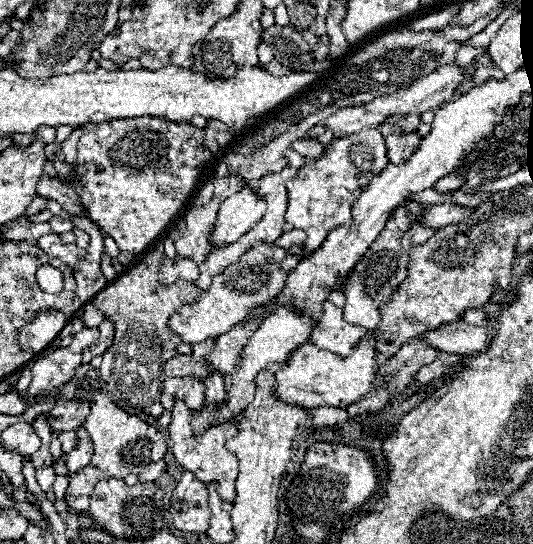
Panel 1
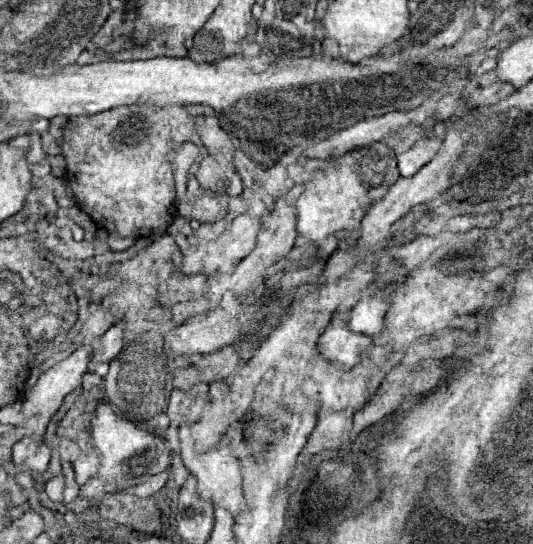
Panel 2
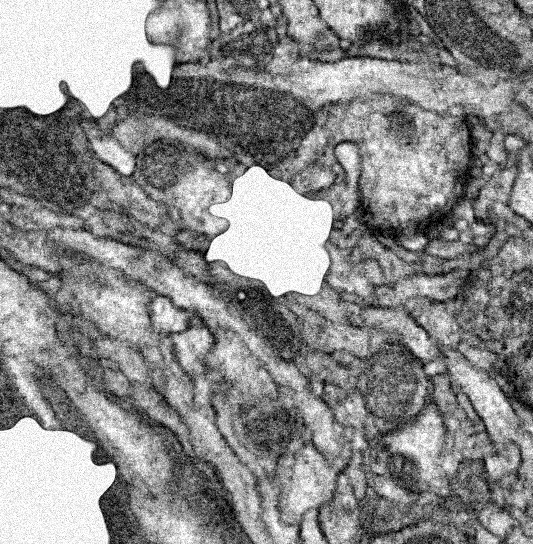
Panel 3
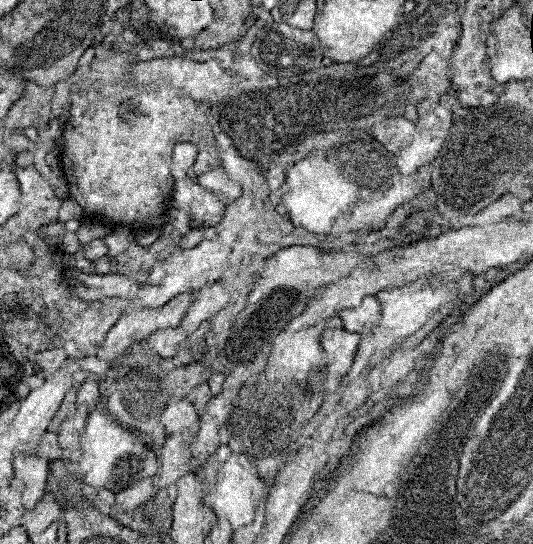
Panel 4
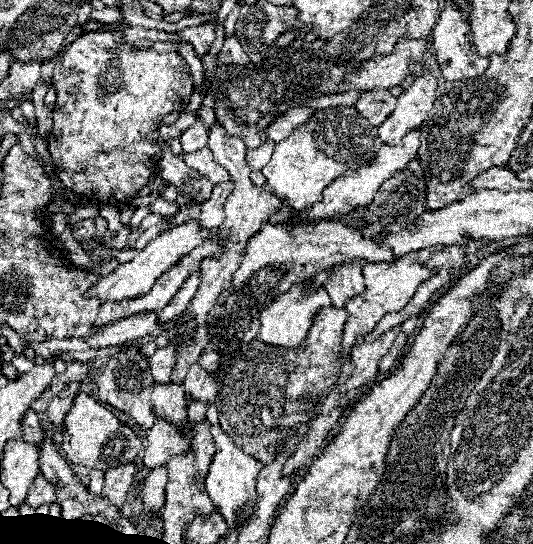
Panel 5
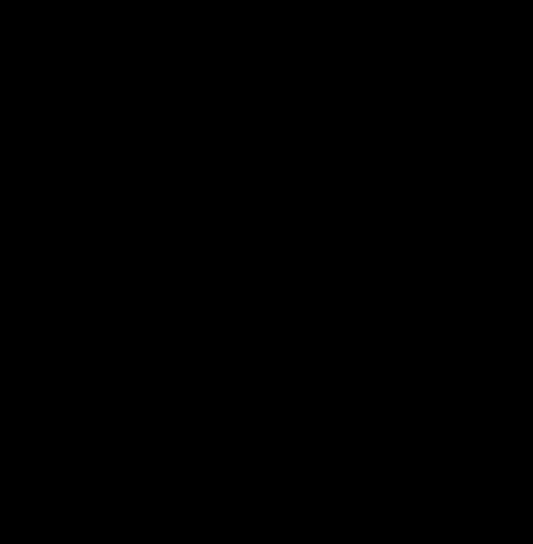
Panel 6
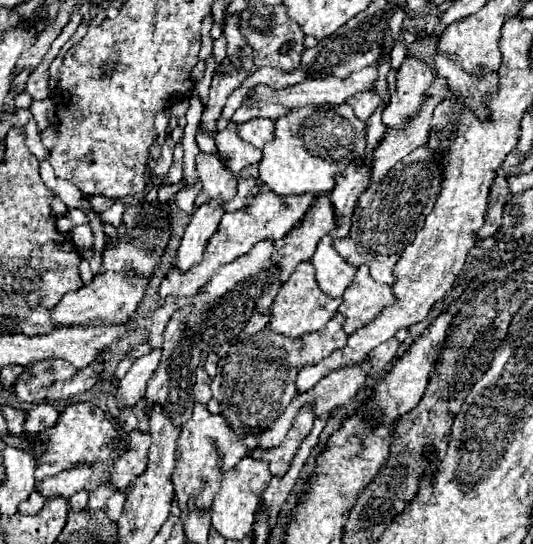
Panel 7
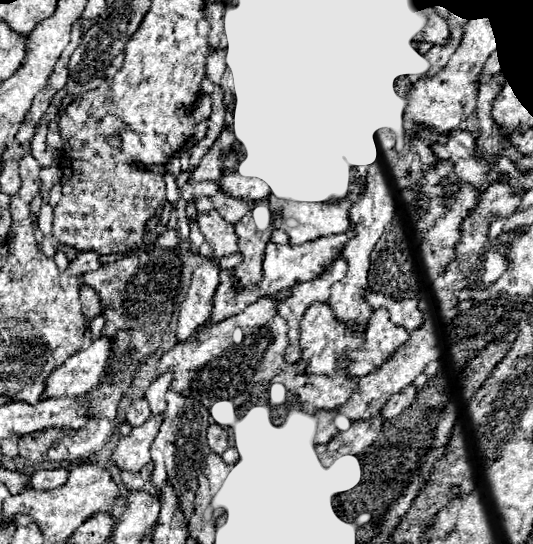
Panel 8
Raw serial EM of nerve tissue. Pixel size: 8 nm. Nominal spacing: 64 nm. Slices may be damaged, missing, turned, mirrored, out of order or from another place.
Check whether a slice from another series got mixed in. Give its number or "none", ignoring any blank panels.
none

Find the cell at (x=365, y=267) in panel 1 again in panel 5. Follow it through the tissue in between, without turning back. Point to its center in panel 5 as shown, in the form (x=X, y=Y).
(x=343, y=282)

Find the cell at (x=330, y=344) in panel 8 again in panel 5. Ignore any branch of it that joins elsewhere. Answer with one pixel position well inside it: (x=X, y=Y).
(x=286, y=323)

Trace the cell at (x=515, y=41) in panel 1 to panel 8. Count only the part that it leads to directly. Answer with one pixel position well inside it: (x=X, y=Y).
(x=442, y=104)

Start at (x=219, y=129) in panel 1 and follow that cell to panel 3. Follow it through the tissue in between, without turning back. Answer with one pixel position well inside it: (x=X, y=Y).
(x=311, y=149)

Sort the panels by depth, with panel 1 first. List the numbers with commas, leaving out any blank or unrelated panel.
1, 2, 3, 4, 5, 7, 8

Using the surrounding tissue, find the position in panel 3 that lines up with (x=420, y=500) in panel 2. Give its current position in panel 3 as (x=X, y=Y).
(x=112, y=500)

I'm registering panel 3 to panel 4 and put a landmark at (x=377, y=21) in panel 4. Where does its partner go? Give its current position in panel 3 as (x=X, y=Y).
(x=155, y=21)

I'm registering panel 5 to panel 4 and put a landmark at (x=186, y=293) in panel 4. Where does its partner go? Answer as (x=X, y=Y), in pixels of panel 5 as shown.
(x=174, y=272)

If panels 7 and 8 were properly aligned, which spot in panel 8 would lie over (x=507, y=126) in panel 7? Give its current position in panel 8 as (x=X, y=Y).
(x=483, y=174)

